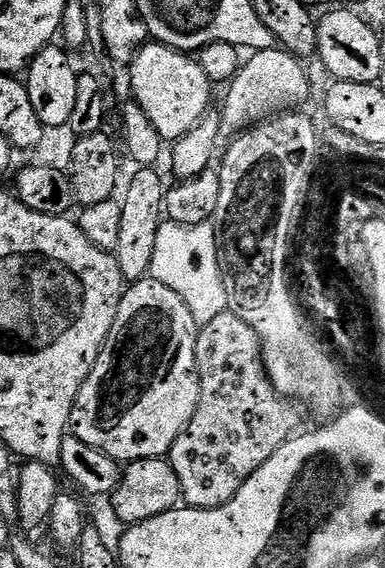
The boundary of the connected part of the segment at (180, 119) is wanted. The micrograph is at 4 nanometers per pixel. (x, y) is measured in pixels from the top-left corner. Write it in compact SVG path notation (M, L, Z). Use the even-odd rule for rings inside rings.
M149 42L133 57L133 63L128 65L127 72L129 72L129 84L133 87L132 99L147 114L147 118L151 118L151 126L159 130L162 140L166 142L175 142L183 138L183 134L187 134L204 118L206 112L210 111L211 85L207 74L203 74L200 63L192 55L177 52L174 48L168 48L166 44Z

